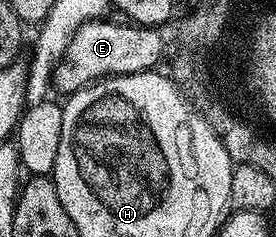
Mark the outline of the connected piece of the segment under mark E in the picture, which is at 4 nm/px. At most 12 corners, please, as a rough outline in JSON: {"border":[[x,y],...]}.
{"border":[[108,19],[81,26],[55,65],[76,93],[168,56],[159,34]]}

